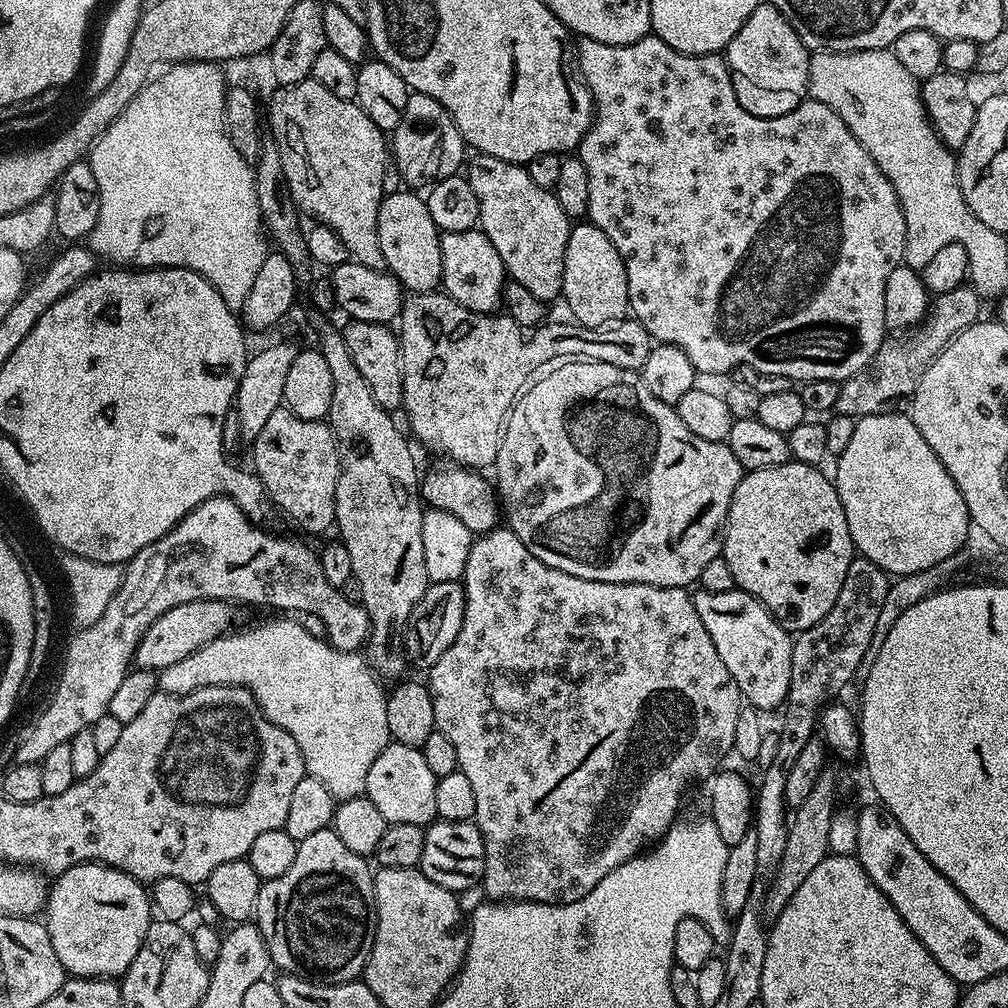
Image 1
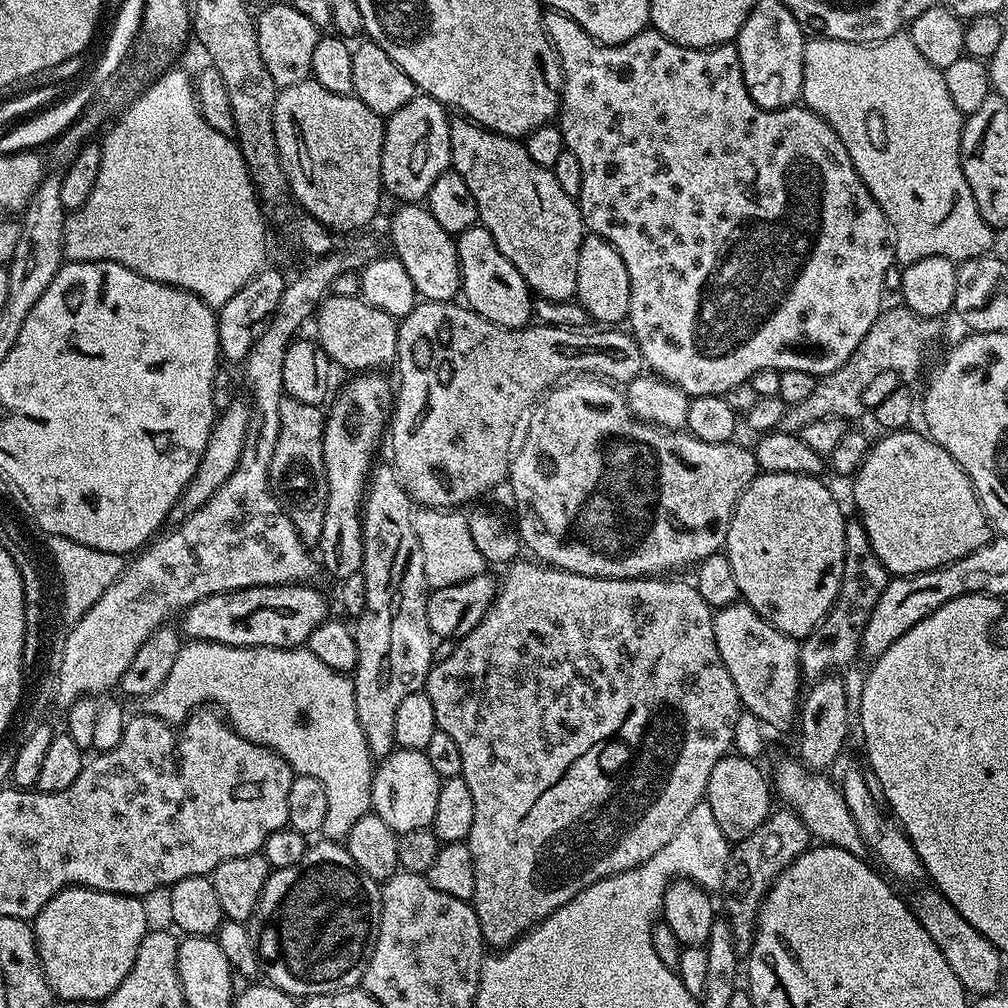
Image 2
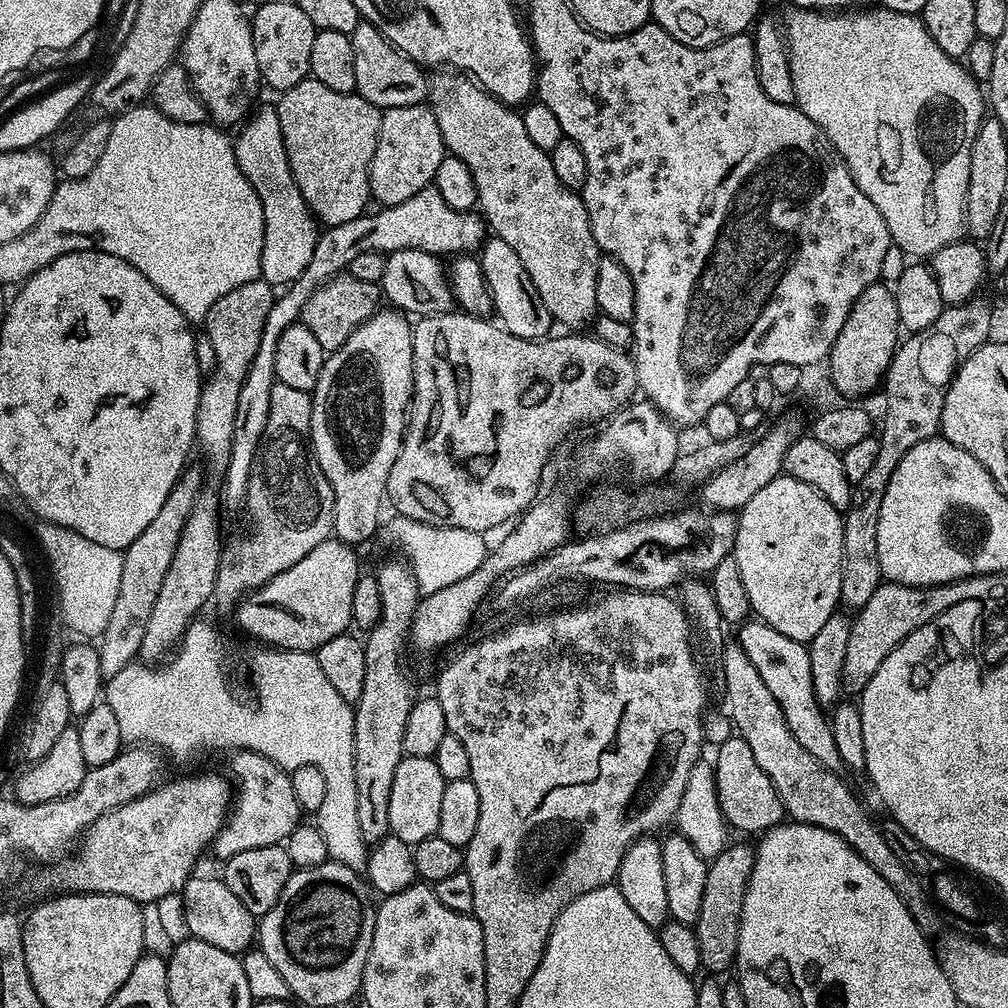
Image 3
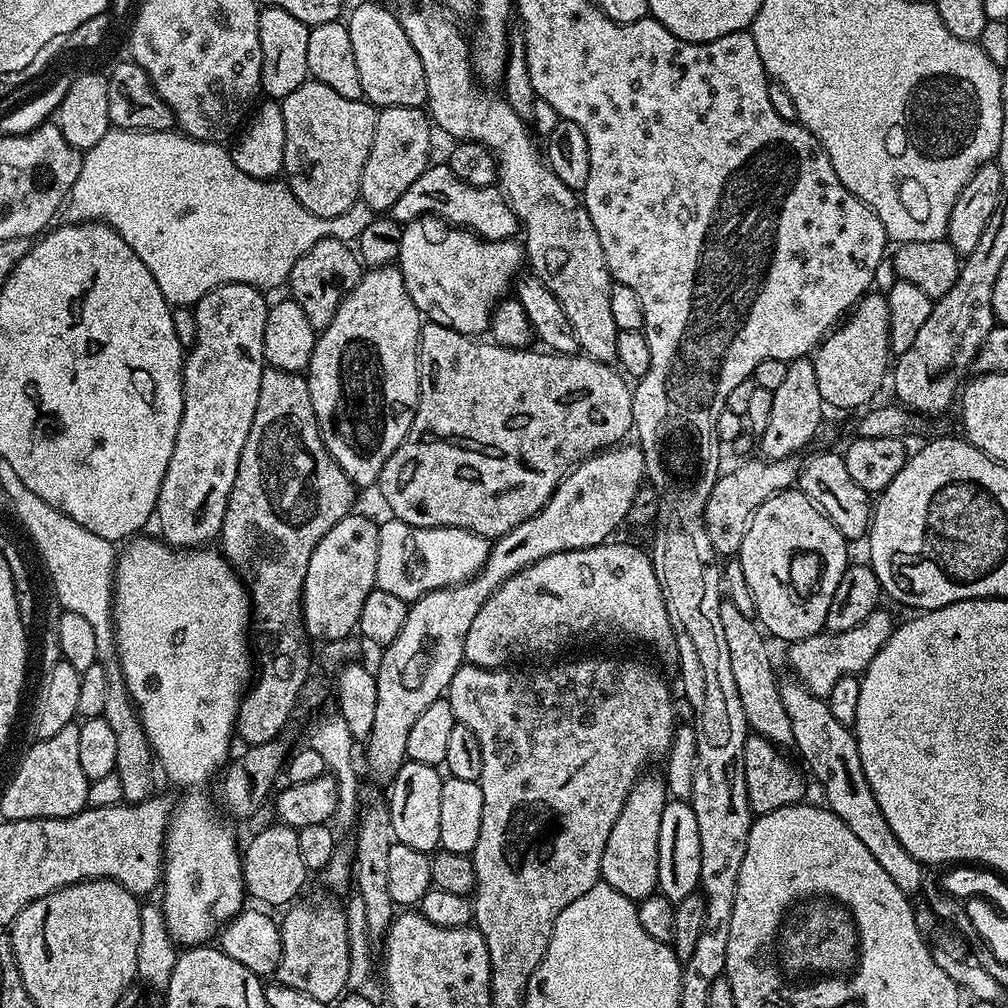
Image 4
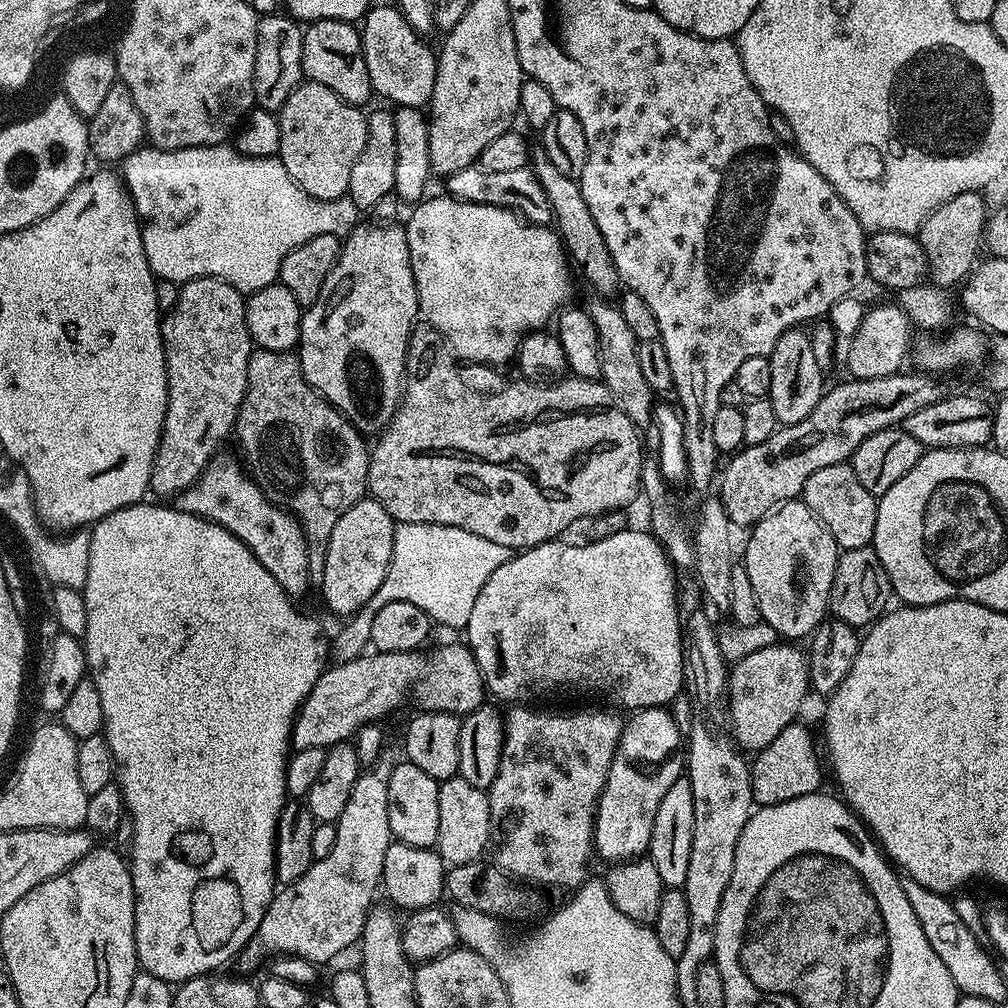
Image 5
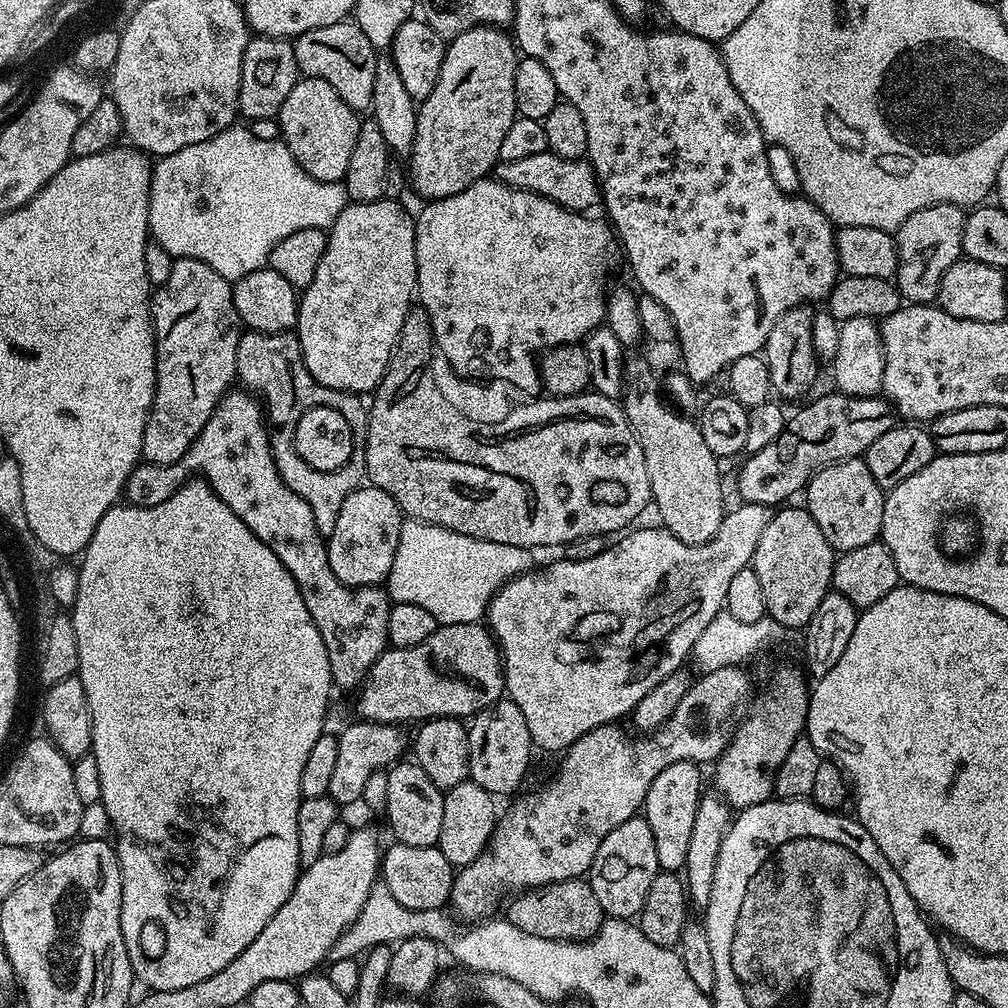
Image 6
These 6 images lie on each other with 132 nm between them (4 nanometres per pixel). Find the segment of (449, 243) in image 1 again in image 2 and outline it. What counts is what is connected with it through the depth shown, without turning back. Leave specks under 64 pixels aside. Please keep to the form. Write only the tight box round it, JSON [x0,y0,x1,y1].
[455,226,534,328]

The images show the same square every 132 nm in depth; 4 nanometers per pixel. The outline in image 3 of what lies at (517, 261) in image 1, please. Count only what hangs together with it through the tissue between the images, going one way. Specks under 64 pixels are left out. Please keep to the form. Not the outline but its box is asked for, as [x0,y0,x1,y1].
[427,70,602,330]

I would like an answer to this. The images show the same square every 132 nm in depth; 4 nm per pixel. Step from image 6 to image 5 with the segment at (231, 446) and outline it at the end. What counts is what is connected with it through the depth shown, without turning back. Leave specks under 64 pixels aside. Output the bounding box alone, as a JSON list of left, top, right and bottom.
[177,454,308,598]

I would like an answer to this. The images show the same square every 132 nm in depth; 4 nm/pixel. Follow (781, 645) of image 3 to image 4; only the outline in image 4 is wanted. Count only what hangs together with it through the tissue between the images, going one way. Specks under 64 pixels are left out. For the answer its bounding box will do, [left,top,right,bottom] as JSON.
[780,682,925,898]

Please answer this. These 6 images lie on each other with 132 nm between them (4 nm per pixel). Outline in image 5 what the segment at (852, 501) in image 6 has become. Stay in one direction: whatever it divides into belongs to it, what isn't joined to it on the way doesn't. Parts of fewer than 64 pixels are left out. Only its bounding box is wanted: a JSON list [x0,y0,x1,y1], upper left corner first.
[802,463,877,549]

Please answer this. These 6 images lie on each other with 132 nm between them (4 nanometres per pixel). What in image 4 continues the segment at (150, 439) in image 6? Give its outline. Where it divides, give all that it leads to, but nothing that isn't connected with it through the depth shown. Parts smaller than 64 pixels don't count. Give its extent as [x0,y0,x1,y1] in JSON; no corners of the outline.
[154,284,269,548]

